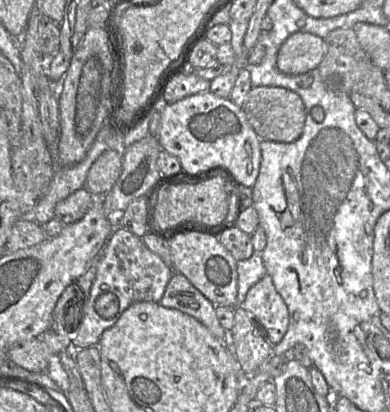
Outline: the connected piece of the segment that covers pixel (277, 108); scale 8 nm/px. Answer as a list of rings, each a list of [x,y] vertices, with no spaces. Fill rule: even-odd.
[[[252,87],[241,108],[260,140],[291,143],[296,141],[303,132],[306,118],[303,101],[297,93],[286,88]]]

